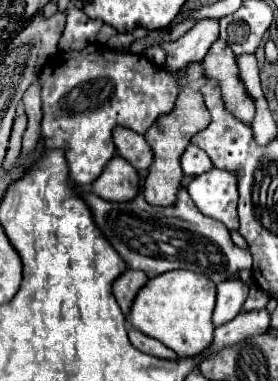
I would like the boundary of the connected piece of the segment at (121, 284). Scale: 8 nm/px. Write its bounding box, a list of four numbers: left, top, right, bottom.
[114,269,148,317]

